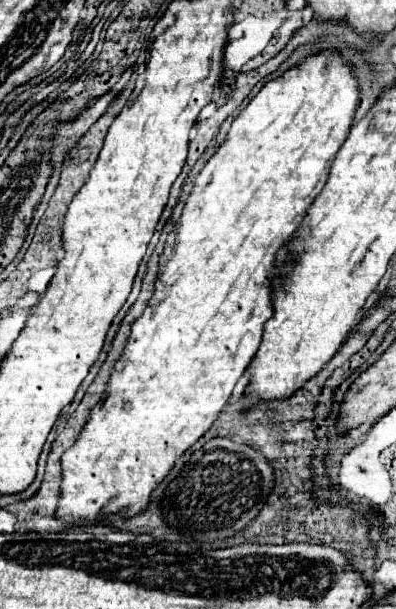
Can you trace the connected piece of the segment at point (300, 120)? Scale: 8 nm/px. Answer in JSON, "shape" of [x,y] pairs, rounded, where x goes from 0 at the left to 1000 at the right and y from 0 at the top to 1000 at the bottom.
{"shape":[[[818,80],[803,90],[783,90],[773,94],[763,103],[732,110],[727,117],[717,117],[707,126],[677,133],[652,156],[626,169],[621,179],[611,179],[601,186],[601,192],[586,199],[581,218],[571,225],[571,232],[551,241],[551,248],[540,251],[540,258],[520,268],[520,274],[510,278],[510,284],[495,291],[490,310],[470,330],[470,340],[460,346],[455,363],[444,366],[439,379],[424,386],[414,415],[404,422],[404,442],[399,442],[399,458],[394,458],[394,478],[374,498],[374,504],[364,507],[359,521],[338,527],[333,534],[333,550],[318,563],[318,573],[308,580],[308,586],[298,589],[268,645],[263,645],[263,658],[258,665],[237,668],[227,678],[227,688],[217,695],[217,701],[207,704],[207,711],[197,714],[187,734],[177,734],[162,747],[157,747],[157,816],[146,823],[146,836],[141,846],[197,859],[202,852],[217,856],[247,856],[263,852],[278,842],[298,842],[298,839],[318,839],[318,846],[343,846],[354,839],[369,836],[374,823],[379,823],[379,810],[389,803],[389,796],[399,790],[409,790],[419,783],[419,777],[434,770],[439,757],[470,741],[480,737],[530,701],[535,695],[551,688],[561,668],[576,662],[586,639],[596,632],[596,626],[606,622],[606,616],[616,612],[616,606],[626,603],[626,596],[636,593],[636,586],[646,583],[652,570],[657,570],[657,557],[662,557],[662,544],[672,527],[687,521],[687,465],[682,465],[682,452],[697,452],[697,419],[707,409],[717,409],[747,386],[747,379],[758,376],[763,363],[768,363],[768,350],[783,343],[783,337],[793,333],[793,327],[803,323],[803,317],[818,310],[828,287],[833,287],[833,274],[843,268],[843,258],[854,251],[854,245],[864,241],[864,232],[874,232],[899,179],[909,172],[909,143],[904,143],[904,130],[894,120],[894,110],[869,97],[864,87],[843,87],[838,80]]]}

